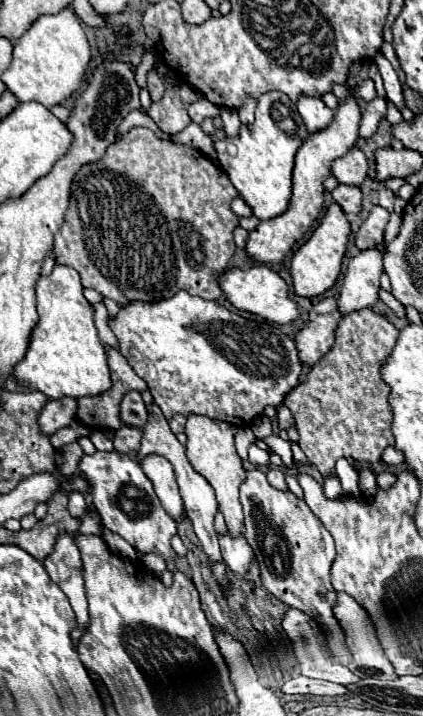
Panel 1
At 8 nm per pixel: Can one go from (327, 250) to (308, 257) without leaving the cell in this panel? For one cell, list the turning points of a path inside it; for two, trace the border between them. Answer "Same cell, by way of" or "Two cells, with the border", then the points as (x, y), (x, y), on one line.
Same cell, by way of (317, 251)

